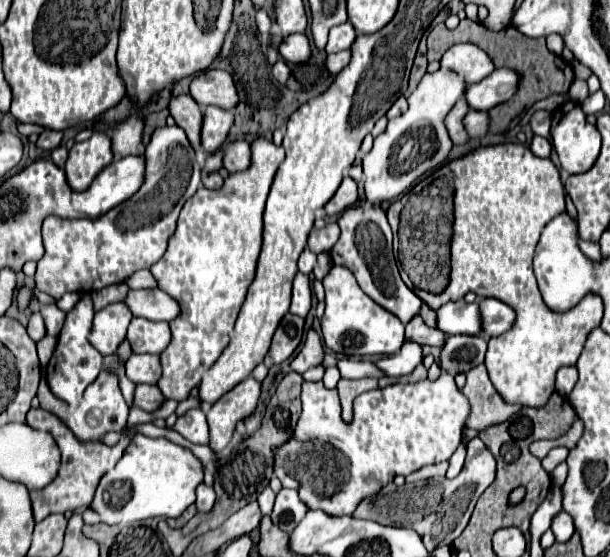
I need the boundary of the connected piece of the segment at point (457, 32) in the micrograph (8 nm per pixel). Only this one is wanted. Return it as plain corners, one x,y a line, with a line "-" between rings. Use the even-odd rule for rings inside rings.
469,18
461,20
459,26
455,30
447,30
447,26
443,22
439,22
427,36
427,60
441,60
441,56
445,54
447,48
461,44
461,42
469,42
479,46
481,50
485,50
489,54
489,58
493,60
495,68
515,68
515,72
519,74
519,88
513,94
513,98
509,98
507,102
501,102
497,106
493,106
487,114
489,114
489,132
493,134
503,134
505,130
509,130
511,122
515,118
519,118
525,110
529,110
537,100
547,98
549,94
559,94
559,92
567,92
571,82
573,82
573,68
569,62
565,62
561,56
555,56
547,50
545,46
545,38
529,38
523,36
517,28
509,25
503,28
501,32
493,32
489,28
485,28
479,22
473,22

